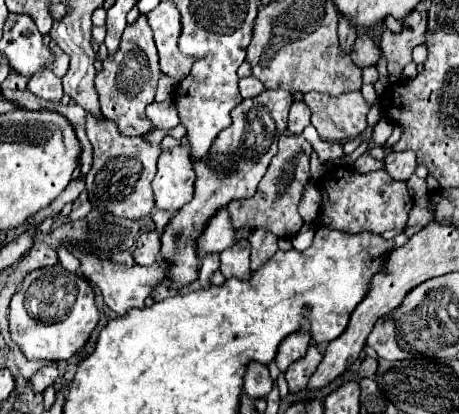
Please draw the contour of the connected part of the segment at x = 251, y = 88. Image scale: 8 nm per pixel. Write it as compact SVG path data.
M248 76L248 78L240 80L240 94L242 94L242 98L258 96L262 90L264 90L264 84L260 84L260 80L256 80L254 76Z

